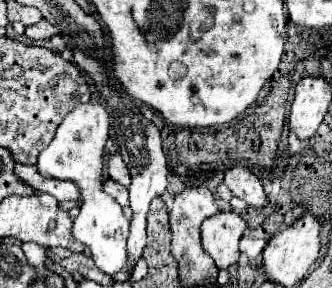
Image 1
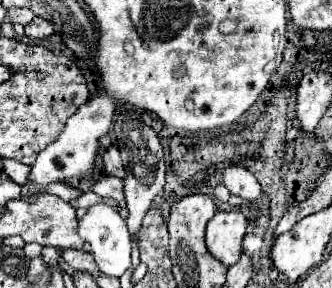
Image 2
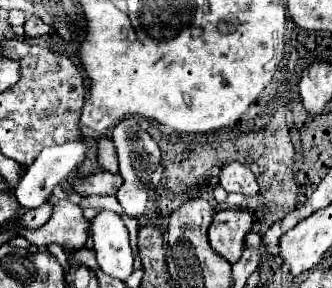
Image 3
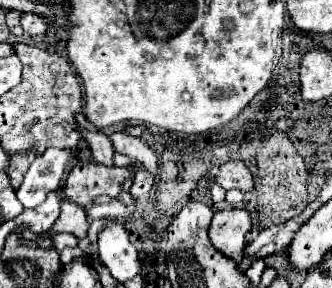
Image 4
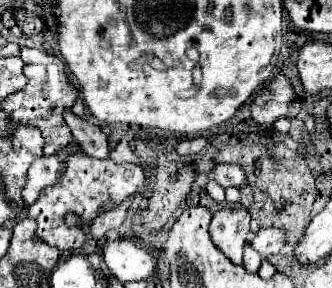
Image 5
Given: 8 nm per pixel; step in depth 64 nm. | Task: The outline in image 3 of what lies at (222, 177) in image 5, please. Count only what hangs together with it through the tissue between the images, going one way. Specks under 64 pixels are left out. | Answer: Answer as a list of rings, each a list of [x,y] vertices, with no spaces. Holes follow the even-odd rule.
[[[240,162],[224,164],[220,170],[220,186],[226,192],[240,192],[244,196],[256,196],[258,194],[258,182],[250,168],[246,168]]]

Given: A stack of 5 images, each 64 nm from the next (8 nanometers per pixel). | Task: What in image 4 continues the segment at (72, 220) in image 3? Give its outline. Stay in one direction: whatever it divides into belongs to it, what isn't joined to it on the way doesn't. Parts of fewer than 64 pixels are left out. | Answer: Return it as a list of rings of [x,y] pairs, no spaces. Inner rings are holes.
[[[64,202],[62,204],[62,212],[60,218],[56,222],[56,228],[52,228],[52,232],[72,232],[76,238],[84,238],[88,232],[88,218],[86,212],[82,208],[76,208],[74,204]]]

